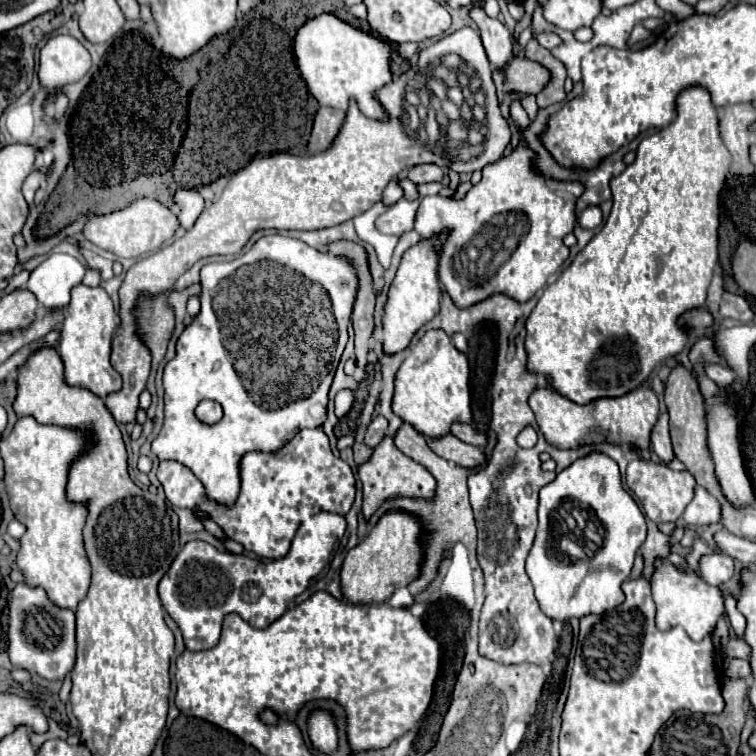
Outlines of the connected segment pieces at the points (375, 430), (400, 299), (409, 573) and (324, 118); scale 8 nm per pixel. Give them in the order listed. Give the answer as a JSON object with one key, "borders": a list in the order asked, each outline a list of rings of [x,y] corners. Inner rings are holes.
{"borders":[[[[379,415],[379,417],[375,417],[373,423],[367,427],[367,433],[365,433],[365,445],[377,447],[377,445],[383,441],[385,433],[387,433],[387,421]]],[[[437,235],[433,241],[421,241],[415,247],[411,247],[399,265],[399,271],[393,279],[393,285],[389,289],[389,299],[385,303],[385,317],[383,317],[383,349],[387,353],[397,353],[401,349],[405,349],[411,341],[411,337],[415,335],[415,331],[425,325],[427,321],[431,321],[437,313],[439,313],[439,299],[441,299],[441,289],[439,289],[439,281],[437,281],[437,255],[435,251],[439,249],[441,241],[445,239],[445,235]]],[[[391,509],[383,513],[371,533],[347,553],[341,569],[345,599],[351,603],[383,603],[395,589],[407,587],[419,577],[421,563],[421,521],[401,509]]],[[[319,107],[315,115],[311,137],[309,137],[307,153],[315,155],[315,153],[325,151],[331,145],[331,141],[335,139],[335,135],[339,133],[343,121],[345,121],[345,111],[333,109],[333,107]]]]}

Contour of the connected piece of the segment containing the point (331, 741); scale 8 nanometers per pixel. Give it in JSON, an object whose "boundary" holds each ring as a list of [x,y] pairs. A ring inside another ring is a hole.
{"boundary":[[[315,711],[309,717],[309,737],[311,743],[323,751],[323,753],[333,753],[337,747],[337,727],[335,721],[329,713],[325,711]]]}

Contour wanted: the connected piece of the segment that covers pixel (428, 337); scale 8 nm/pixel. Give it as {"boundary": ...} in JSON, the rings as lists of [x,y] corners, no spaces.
{"boundary":[[[427,331],[411,349],[395,375],[393,413],[409,423],[427,441],[443,437],[453,423],[473,423],[469,393],[469,363],[455,349],[445,331]]]}

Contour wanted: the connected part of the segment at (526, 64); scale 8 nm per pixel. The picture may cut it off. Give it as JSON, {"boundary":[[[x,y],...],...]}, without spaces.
{"boundary":[[[517,57],[511,63],[511,67],[507,69],[505,79],[507,79],[505,85],[511,91],[517,91],[521,95],[525,95],[525,93],[537,95],[551,81],[551,71],[547,67],[543,67],[541,63]]]}

